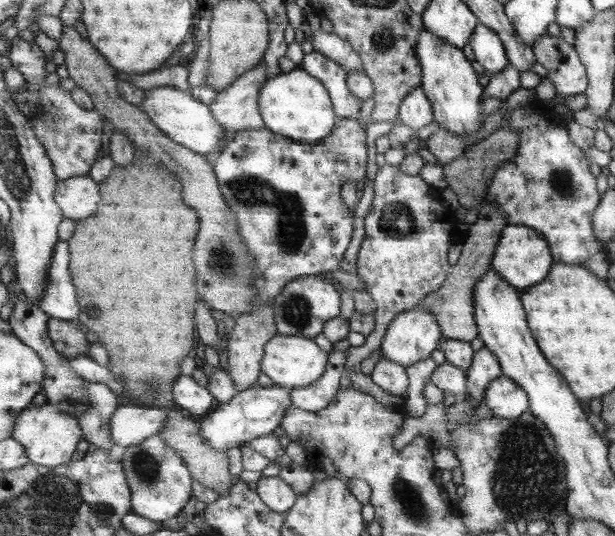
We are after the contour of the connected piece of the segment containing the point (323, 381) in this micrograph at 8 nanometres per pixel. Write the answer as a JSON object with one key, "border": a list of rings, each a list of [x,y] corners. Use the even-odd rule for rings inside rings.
{"border":[[[332,351],[329,354],[327,372],[319,380],[307,387],[289,389],[291,404],[302,410],[317,413],[327,409],[341,389],[341,379],[346,374],[347,351]]]}

